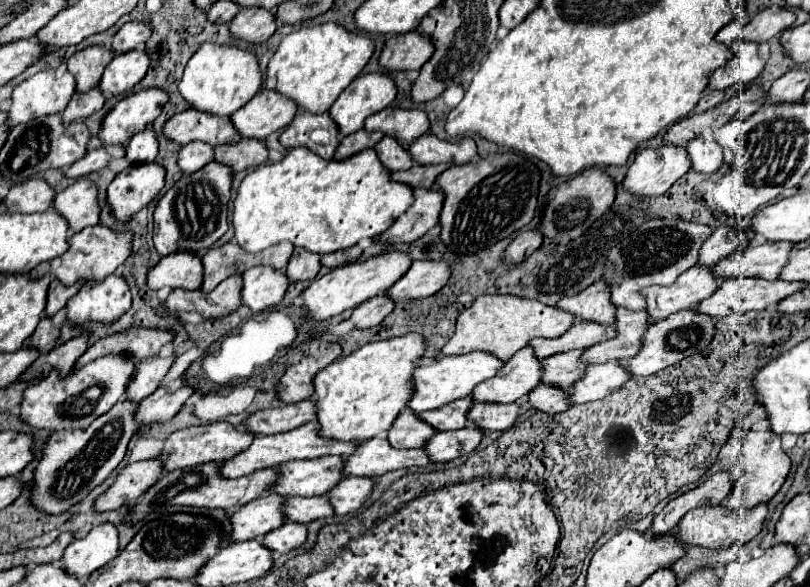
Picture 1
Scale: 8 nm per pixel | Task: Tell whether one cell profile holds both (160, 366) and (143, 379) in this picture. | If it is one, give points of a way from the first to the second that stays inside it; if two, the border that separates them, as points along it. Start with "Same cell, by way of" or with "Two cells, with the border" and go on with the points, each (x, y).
Same cell, by way of (150, 369)

